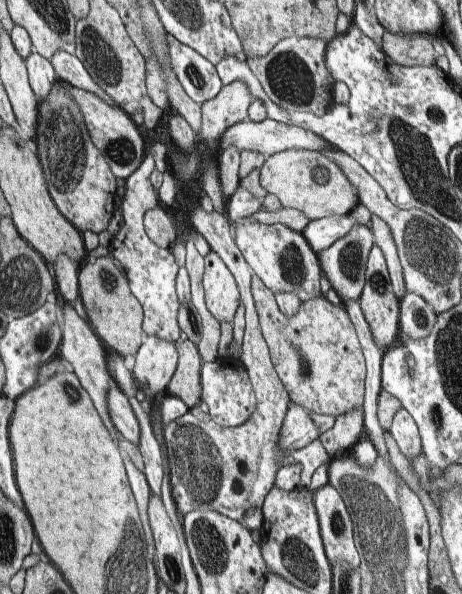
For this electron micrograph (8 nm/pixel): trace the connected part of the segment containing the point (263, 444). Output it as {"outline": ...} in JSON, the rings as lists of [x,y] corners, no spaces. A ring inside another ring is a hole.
{"outline":[[[198,202],[198,205],[192,211],[189,209],[189,217],[193,226],[195,226],[196,233],[199,232],[207,240],[211,251],[218,253],[226,262],[227,268],[230,268],[230,271],[234,273],[238,288],[241,290],[241,306],[245,308],[246,325],[241,345],[243,354],[241,354],[239,359],[246,366],[246,371],[249,373],[250,380],[253,382],[254,392],[258,398],[258,411],[245,424],[236,427],[220,425],[214,420],[210,420],[209,422],[200,421],[191,414],[190,410],[177,420],[161,426],[169,460],[172,496],[180,517],[187,516],[194,510],[211,510],[211,512],[220,512],[223,516],[231,517],[233,520],[241,522],[243,516],[246,515],[246,512],[250,508],[262,508],[266,496],[276,486],[275,480],[281,467],[299,464],[301,466],[300,486],[309,488],[313,472],[321,464],[330,462],[331,458],[325,448],[323,448],[323,444],[321,444],[319,438],[299,450],[287,450],[285,452],[282,449],[281,430],[286,420],[290,398],[285,385],[282,383],[281,377],[278,375],[277,369],[274,367],[273,358],[270,356],[269,345],[262,335],[261,321],[258,316],[257,305],[254,301],[253,289],[251,288],[255,275],[253,269],[247,264],[243,253],[238,249],[237,243],[230,233],[231,222],[225,214],[219,214],[215,210],[208,213],[202,208],[200,202]]]}

